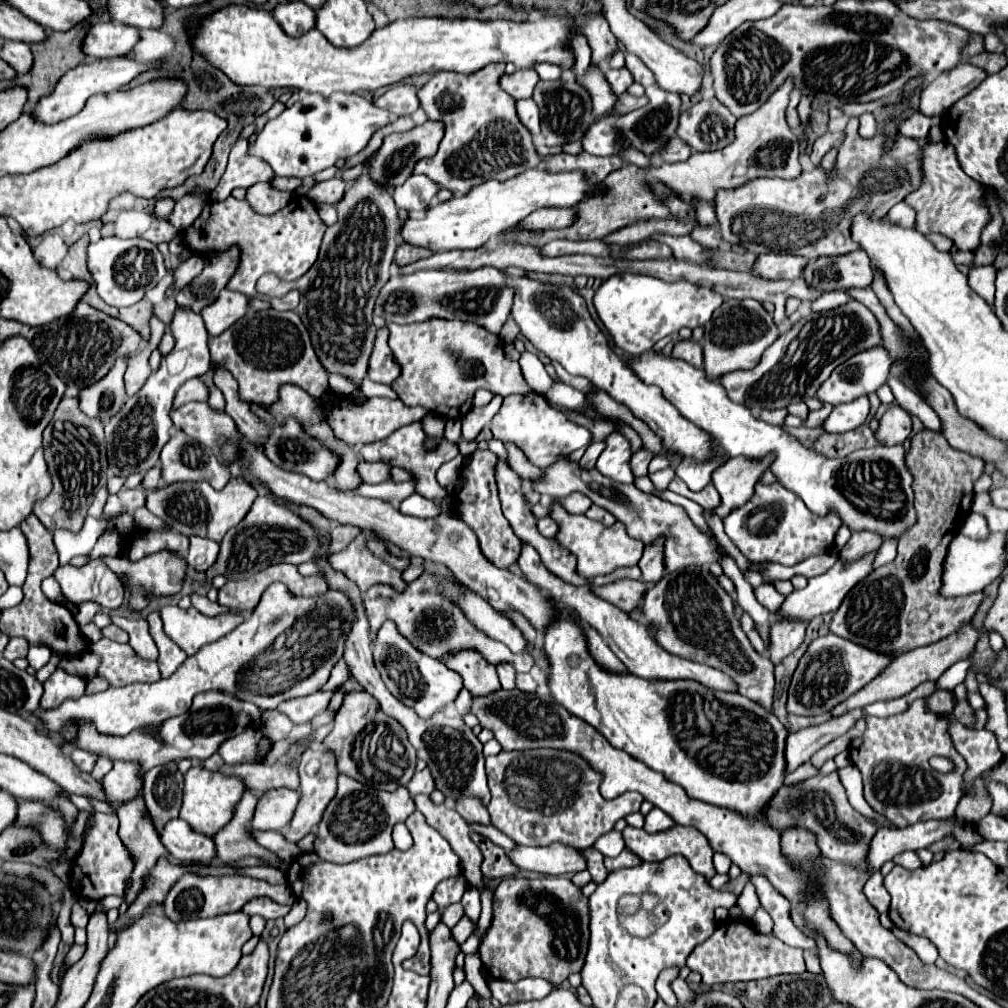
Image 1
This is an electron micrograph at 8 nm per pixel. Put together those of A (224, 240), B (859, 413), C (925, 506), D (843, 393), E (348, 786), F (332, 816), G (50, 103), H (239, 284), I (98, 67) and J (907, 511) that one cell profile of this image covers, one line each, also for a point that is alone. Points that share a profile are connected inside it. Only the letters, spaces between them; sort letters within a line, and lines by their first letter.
A H
B
C
D
E F
G I
J

